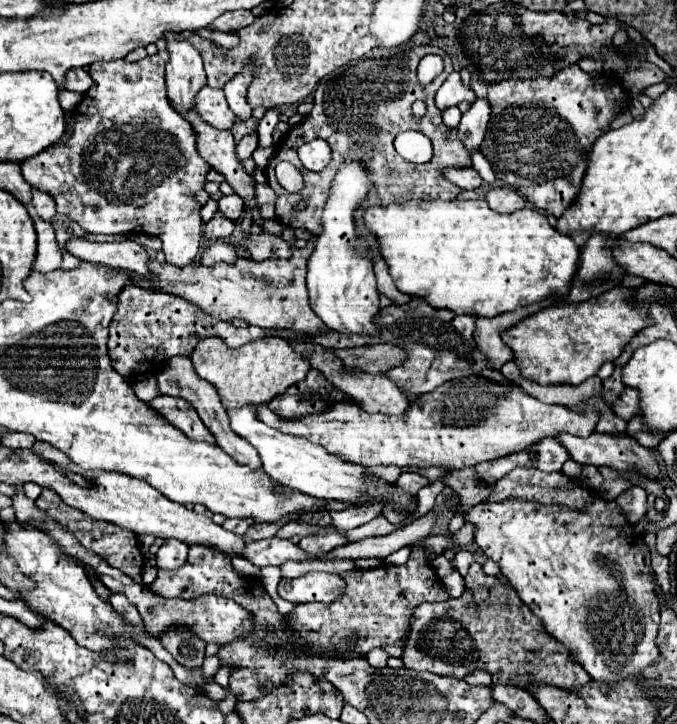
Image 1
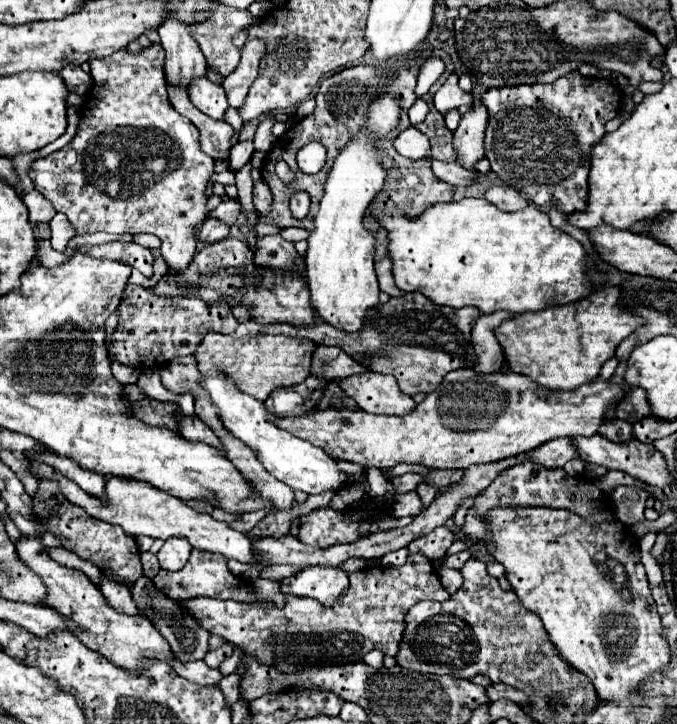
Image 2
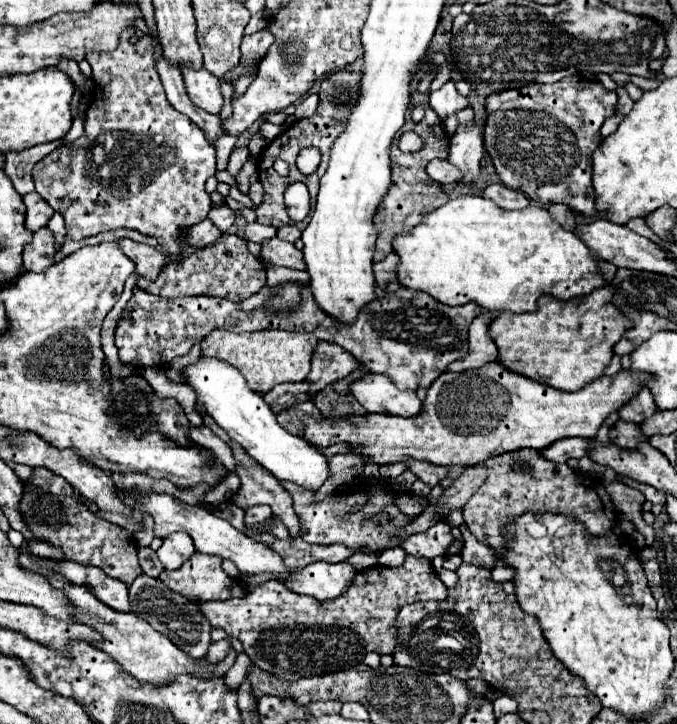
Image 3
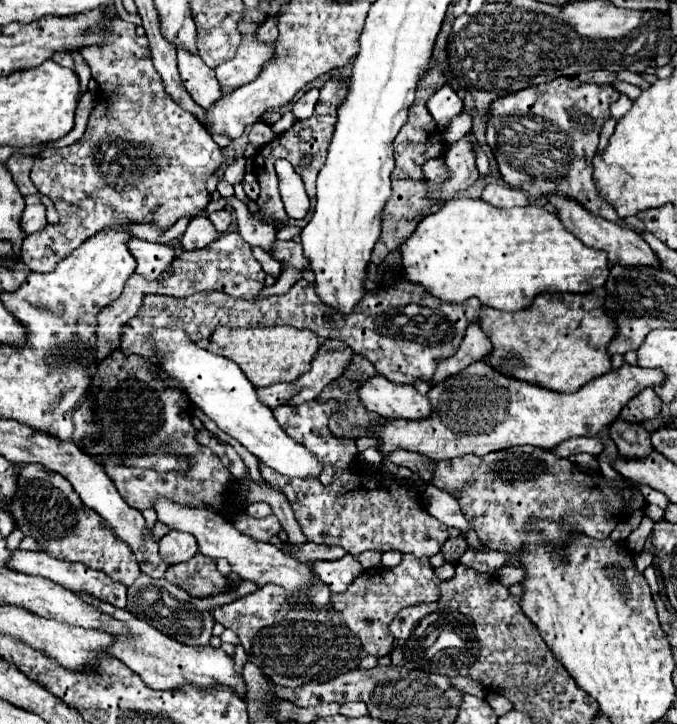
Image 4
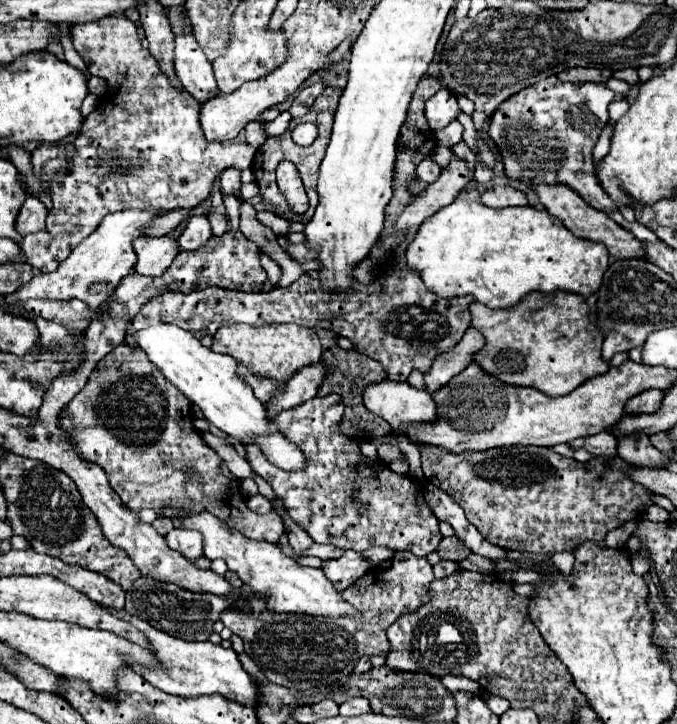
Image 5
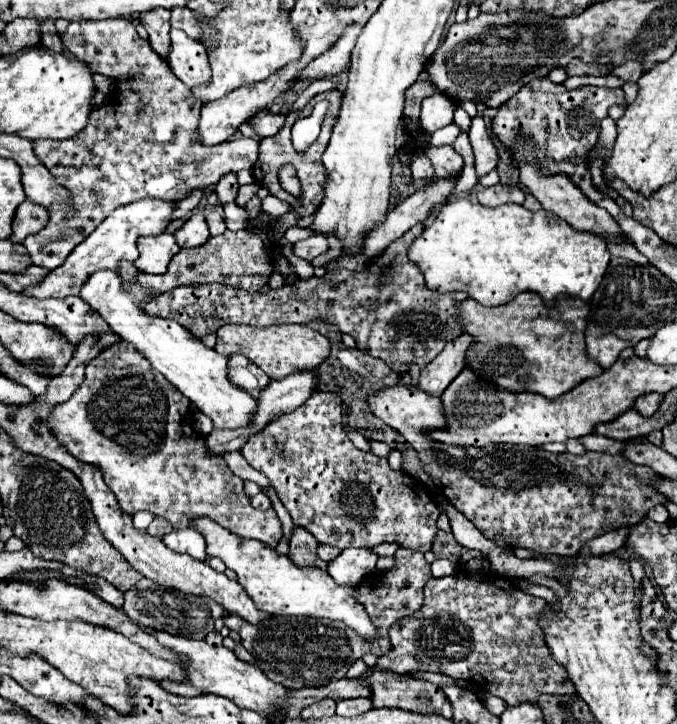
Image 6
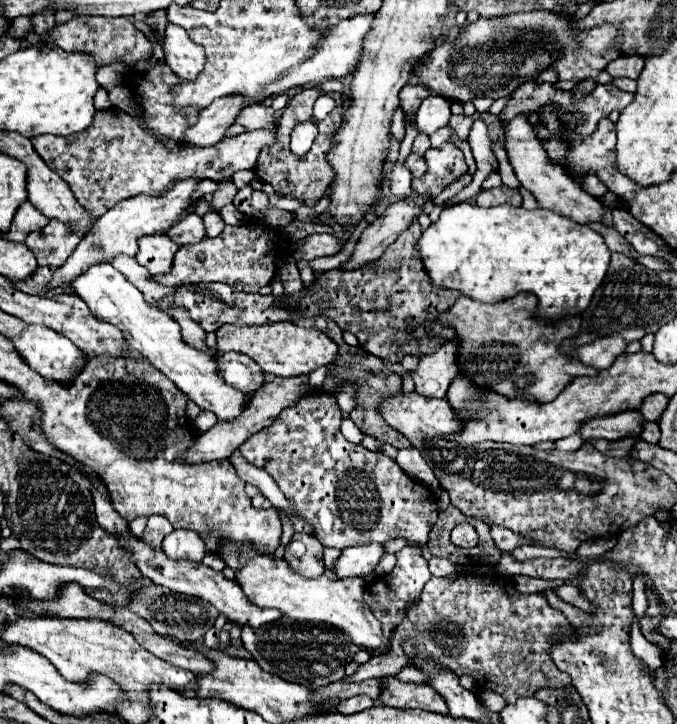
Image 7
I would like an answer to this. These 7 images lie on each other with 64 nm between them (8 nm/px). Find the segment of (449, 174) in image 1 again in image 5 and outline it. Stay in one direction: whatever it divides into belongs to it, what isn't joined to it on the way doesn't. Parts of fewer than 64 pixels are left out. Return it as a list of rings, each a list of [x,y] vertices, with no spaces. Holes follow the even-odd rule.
[[[424,158],[424,160],[418,164],[418,168],[416,168],[418,178],[424,180],[424,182],[428,182],[428,184],[432,184],[432,182],[440,176],[440,172],[442,172],[442,168],[440,168],[434,160],[430,160],[430,158]]]

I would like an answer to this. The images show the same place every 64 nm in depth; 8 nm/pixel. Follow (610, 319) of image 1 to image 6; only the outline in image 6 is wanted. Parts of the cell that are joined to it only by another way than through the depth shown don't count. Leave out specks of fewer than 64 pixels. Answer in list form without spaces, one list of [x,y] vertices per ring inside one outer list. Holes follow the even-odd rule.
[[[522,292],[512,302],[496,308],[486,308],[476,300],[466,300],[460,306],[460,318],[464,320],[464,332],[476,338],[476,344],[468,348],[466,360],[468,368],[472,368],[480,378],[490,380],[510,392],[536,392],[546,398],[558,398],[572,390],[586,378],[594,378],[602,374],[602,366],[586,354],[586,320],[590,314],[590,306],[580,298],[562,298],[554,306],[546,306],[544,300],[534,292]]]

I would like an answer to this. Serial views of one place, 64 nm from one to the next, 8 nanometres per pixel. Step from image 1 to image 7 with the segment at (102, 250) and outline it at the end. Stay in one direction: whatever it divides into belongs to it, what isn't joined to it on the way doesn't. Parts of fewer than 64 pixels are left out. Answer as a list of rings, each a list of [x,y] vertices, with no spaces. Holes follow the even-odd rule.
[[[166,234],[160,236],[142,236],[138,240],[138,254],[136,262],[148,268],[150,274],[166,274],[172,268],[174,254],[178,252],[178,244],[172,242]]]

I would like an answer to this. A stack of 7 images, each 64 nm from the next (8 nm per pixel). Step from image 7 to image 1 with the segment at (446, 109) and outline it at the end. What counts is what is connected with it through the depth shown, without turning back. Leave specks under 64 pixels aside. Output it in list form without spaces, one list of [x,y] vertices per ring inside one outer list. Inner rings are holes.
[[[452,72],[446,82],[440,86],[440,90],[436,92],[436,106],[440,110],[446,110],[450,106],[458,106],[460,102],[474,102],[476,94],[470,86],[464,86],[460,80],[458,72]]]

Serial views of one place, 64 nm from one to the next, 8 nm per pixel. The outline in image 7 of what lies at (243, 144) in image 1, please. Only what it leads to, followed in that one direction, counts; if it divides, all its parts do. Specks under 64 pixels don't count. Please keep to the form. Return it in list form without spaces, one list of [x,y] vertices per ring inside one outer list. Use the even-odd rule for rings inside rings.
[[[228,176],[228,178],[224,178],[224,180],[220,180],[218,190],[214,192],[212,206],[214,206],[214,208],[222,208],[222,206],[230,204],[230,202],[234,200],[236,192],[238,192],[238,188],[234,186],[234,182],[232,182],[232,178],[230,178],[230,176]]]

